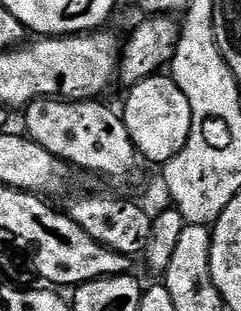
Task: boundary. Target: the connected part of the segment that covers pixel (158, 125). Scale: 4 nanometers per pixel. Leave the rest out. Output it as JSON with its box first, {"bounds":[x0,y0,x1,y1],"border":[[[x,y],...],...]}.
{"bounds":[122,76,192,164],"border":[[[157,76],[142,80],[127,93],[122,117],[130,132],[130,140],[136,145],[137,155],[157,164],[169,162],[171,158],[178,156],[178,152],[186,148],[186,140],[190,140],[192,127],[190,100],[186,100],[182,88],[178,88],[171,77]]]}

